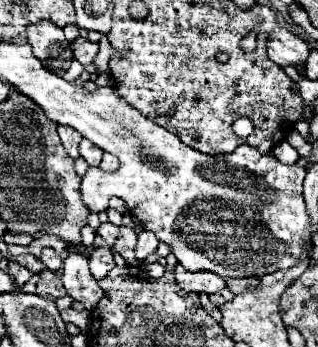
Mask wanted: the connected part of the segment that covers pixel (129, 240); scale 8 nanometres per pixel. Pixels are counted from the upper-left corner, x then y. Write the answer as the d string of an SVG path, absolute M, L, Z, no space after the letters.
M121 227L121 229L119 229L119 237L117 237L115 245L113 245L115 251L121 253L121 251L125 251L125 249L135 249L135 245L137 245L137 235L135 235L135 231L129 229L129 227Z

